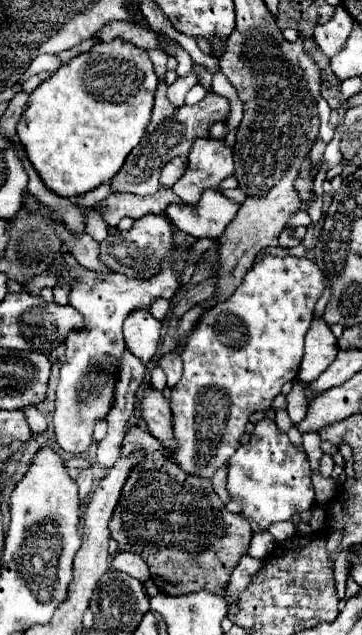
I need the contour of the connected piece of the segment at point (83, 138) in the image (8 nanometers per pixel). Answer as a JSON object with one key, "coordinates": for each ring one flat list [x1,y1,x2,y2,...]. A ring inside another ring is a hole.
{"coordinates":[[114,38,112,42,96,42,88,52,62,64,28,96,28,104,22,114,24,122,18,122,16,126,18,140,26,148,28,160,44,184,58,196,78,196,110,182,122,168,130,150,142,140,144,130,150,124,156,86,158,76,148,50,124,42,122,38]]}

